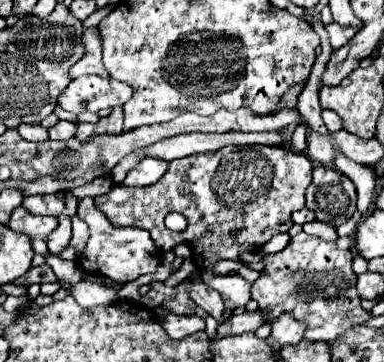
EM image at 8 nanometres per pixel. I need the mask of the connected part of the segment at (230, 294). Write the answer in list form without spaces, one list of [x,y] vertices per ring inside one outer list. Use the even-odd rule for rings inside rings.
[[[224,146],[222,150],[216,150],[214,154],[194,154],[186,158],[178,158],[168,164],[166,174],[160,178],[160,182],[146,186],[146,188],[134,188],[116,184],[108,194],[102,194],[94,198],[94,204],[98,210],[106,214],[106,218],[114,226],[134,226],[148,230],[156,246],[164,252],[172,250],[176,244],[188,244],[192,248],[192,260],[196,268],[202,274],[202,280],[206,286],[220,292],[222,300],[226,302],[228,310],[246,306],[250,300],[250,282],[246,282],[239,274],[218,275],[212,272],[212,264],[216,260],[238,260],[240,252],[252,252],[260,248],[264,242],[268,242],[272,236],[280,232],[288,232],[292,226],[290,214],[294,210],[304,208],[304,194],[306,188],[312,182],[312,162],[298,152],[292,152],[288,148],[280,146]],[[168,212],[180,212],[188,220],[188,228],[184,232],[172,232],[164,226],[164,216]]]

